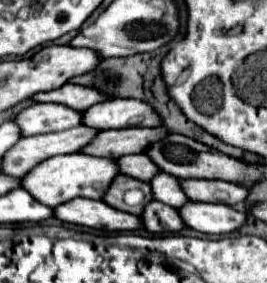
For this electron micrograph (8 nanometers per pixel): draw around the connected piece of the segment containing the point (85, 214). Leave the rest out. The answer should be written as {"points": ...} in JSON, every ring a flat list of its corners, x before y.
{"points":[[72,199,60,207,54,207,54,217,64,223,104,231,136,231,142,227,140,217,112,209,104,201,94,199]]}

